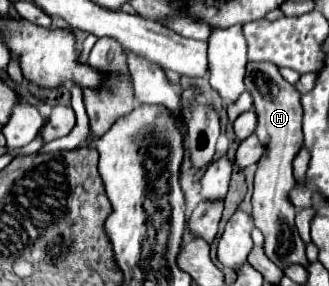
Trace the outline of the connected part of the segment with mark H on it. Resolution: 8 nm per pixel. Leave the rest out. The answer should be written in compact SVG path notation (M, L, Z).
M247 62L247 90L253 96L259 126L255 134L261 142L267 142L267 154L263 154L259 162L259 170L255 174L255 192L253 192L253 220L255 226L263 232L265 242L263 250L271 262L275 262L281 270L291 264L308 266L305 258L305 242L299 238L295 228L295 208L287 202L287 190L291 190L293 168L291 162L299 148L303 146L303 130L301 118L303 108L299 102L299 92L279 74L279 66L273 62Z

